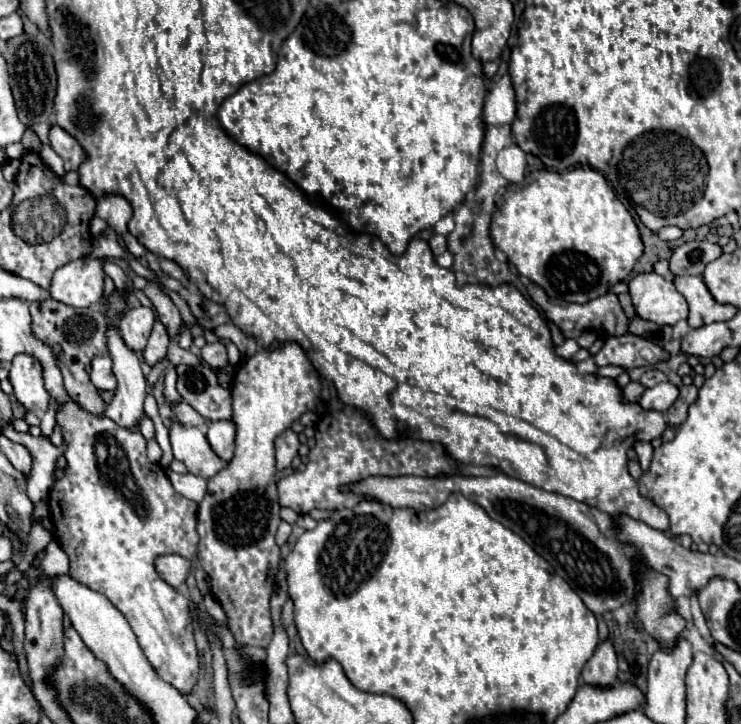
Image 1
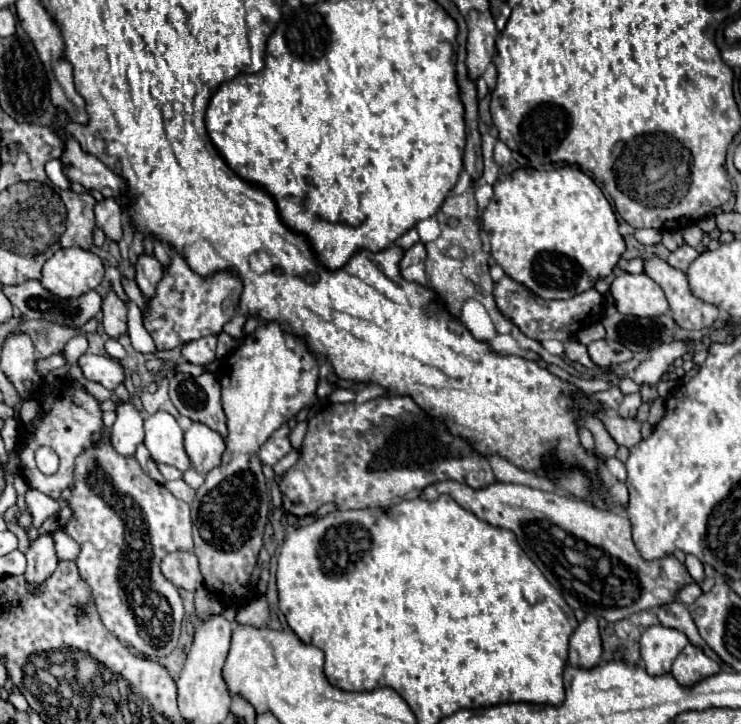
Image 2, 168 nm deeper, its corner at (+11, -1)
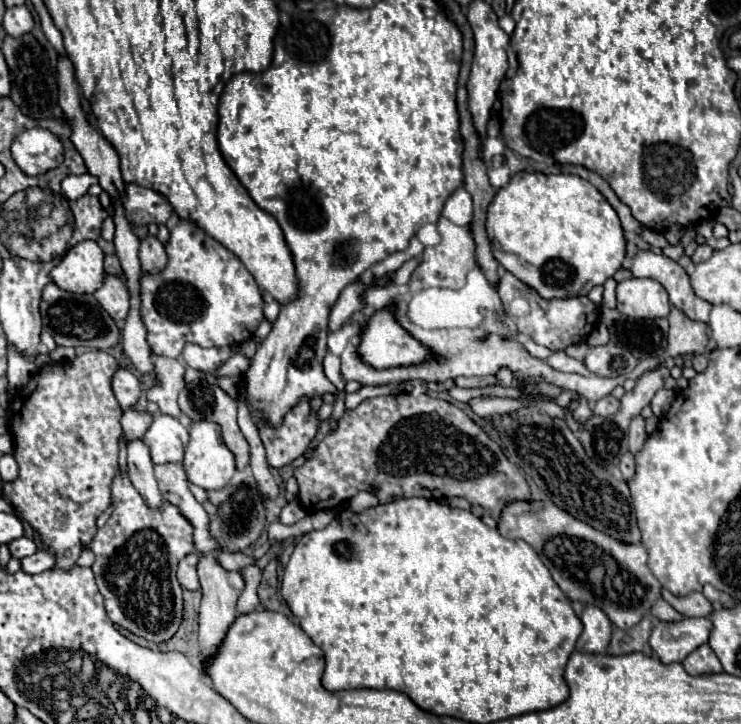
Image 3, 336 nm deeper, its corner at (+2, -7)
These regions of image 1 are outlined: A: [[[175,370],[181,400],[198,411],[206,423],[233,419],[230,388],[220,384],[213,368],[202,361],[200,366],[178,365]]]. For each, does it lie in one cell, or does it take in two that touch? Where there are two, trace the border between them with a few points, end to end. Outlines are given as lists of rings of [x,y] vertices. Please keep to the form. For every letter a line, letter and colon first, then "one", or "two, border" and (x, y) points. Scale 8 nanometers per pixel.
A: one

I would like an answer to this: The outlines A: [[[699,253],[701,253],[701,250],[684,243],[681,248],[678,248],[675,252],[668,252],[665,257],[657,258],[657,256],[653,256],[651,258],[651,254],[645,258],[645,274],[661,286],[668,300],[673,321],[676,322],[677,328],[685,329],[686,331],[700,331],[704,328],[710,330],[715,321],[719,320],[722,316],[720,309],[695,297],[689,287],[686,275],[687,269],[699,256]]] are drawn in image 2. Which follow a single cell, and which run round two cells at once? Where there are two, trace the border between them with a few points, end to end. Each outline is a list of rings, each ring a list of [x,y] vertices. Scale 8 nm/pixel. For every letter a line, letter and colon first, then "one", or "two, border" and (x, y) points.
A: two, border (665, 257), (665, 260), (672, 267), (680, 269), (685, 273)

